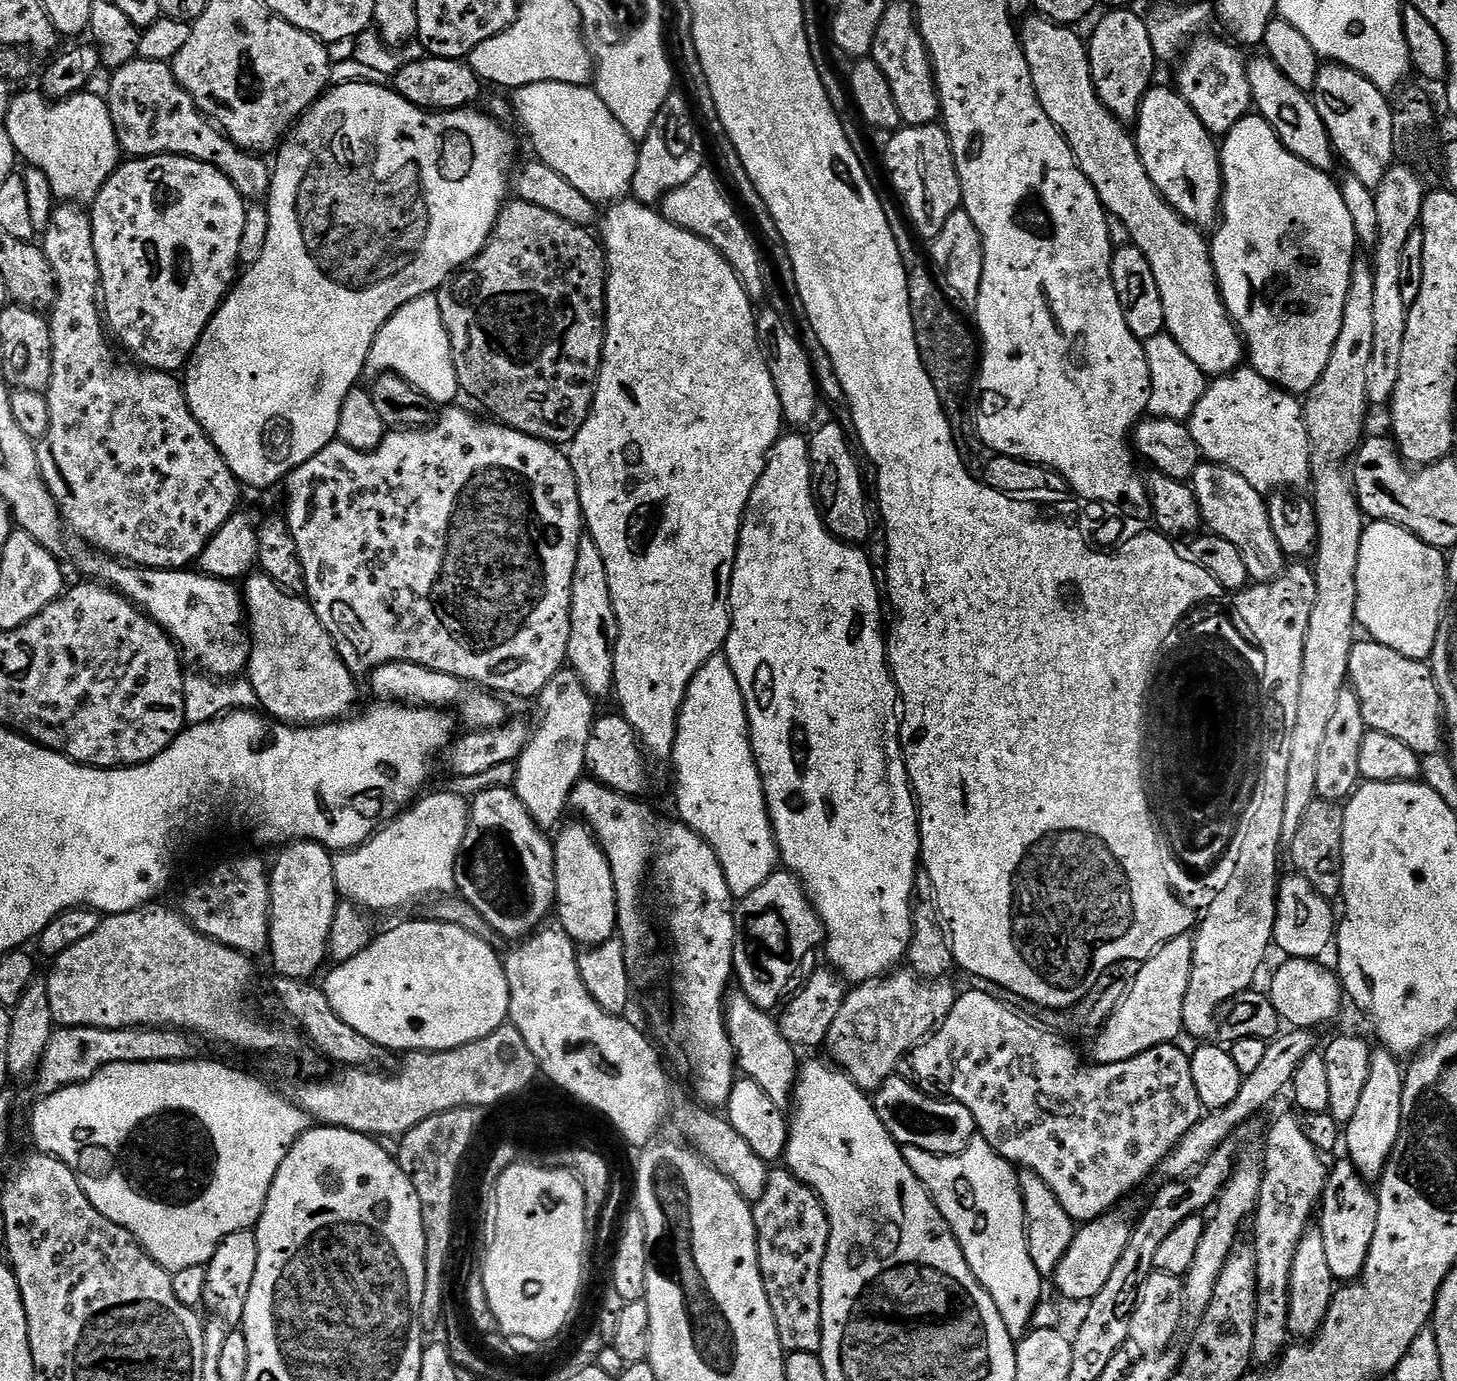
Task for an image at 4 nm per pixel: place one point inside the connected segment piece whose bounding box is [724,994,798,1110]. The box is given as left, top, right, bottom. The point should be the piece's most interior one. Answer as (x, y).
(762, 1055)

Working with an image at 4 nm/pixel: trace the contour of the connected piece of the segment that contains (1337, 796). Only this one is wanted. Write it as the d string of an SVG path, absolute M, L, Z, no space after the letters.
M1345 686L1334 702L1334 714L1326 725L1326 734L1322 734L1322 746L1318 750L1318 771L1314 773L1314 782L1319 799L1344 802L1356 791L1362 780L1358 757L1365 731L1362 706L1351 687Z

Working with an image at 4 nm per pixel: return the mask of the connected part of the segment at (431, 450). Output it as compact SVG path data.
M445 407L441 416L439 413L433 423L423 428L389 431L372 452L354 450L339 442L330 443L318 450L310 462L302 462L302 466L286 477L286 519L294 542L298 542L298 558L302 558L302 574L306 574L306 599L314 614L318 614L318 622L326 626L342 662L346 662L357 678L367 677L387 664L417 664L457 676L459 680L493 694L536 698L546 682L565 667L568 659L574 566L578 562L580 538L586 532L574 470L567 455L557 445L506 428L499 422L479 420L466 409L456 407Z

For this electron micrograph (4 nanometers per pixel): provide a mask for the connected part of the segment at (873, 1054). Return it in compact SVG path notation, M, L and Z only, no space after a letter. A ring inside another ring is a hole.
M901 970L893 971L891 974L878 979L878 980L867 980L864 984L857 984L851 989L844 997L844 1005L842 1010L838 1010L838 1018L834 1018L834 1026L830 1026L828 1031L828 1039L826 1041L826 1049L828 1048L827 1055L830 1057L831 1063L835 1064L836 1067L840 1068L847 1076L852 1079L856 1085L862 1089L862 1091L872 1094L875 1093L876 1089L881 1088L883 1084L887 1082L890 1077L897 1071L896 1068L900 1064L900 1059L907 1057L911 1053L912 1049L920 1043L921 1040L932 1035L936 1031L938 1025L943 1022L946 1017L950 1014L950 1010L956 1004L956 997L958 995L957 989L954 990L950 985L944 984L943 979L939 980L922 980L915 972L911 970Z

